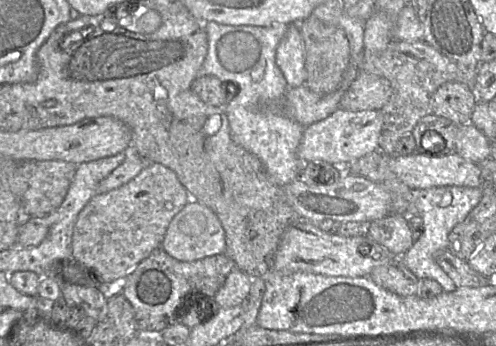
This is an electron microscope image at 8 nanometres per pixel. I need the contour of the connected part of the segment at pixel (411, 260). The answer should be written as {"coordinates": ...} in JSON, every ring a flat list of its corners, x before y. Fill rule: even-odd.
{"coordinates":[[444,186,413,191,413,213,422,218,423,230,417,240,400,258,404,265,419,279,428,278,437,281,445,292,457,289,453,280,435,261,435,253,446,250,448,235,455,225,465,219,467,214,480,202,480,187]]}

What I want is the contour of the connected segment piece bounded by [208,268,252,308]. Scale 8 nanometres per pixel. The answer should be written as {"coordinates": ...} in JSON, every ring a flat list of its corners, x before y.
{"coordinates":[[235,268,227,276,225,282,220,287,214,298,208,300,213,300,215,308,229,308,245,304,245,301,249,296,251,286,252,278,240,269]]}

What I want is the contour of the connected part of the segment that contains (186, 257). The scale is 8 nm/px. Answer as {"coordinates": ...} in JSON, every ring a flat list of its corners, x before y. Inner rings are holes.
{"coordinates":[[190,199,174,216,168,226,161,247,176,260,191,262,226,253,226,236,223,226,212,209]]}

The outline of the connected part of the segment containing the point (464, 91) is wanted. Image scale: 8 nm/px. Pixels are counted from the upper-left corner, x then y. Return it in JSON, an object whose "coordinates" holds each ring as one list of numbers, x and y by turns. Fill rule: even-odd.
{"coordinates":[[446,82,432,96,430,112,462,126,470,122,477,102,475,92,466,84]]}

